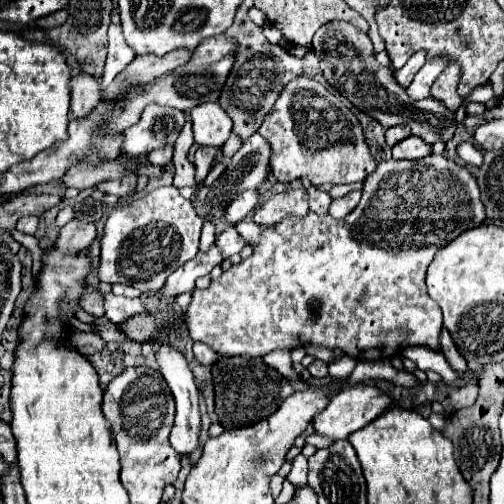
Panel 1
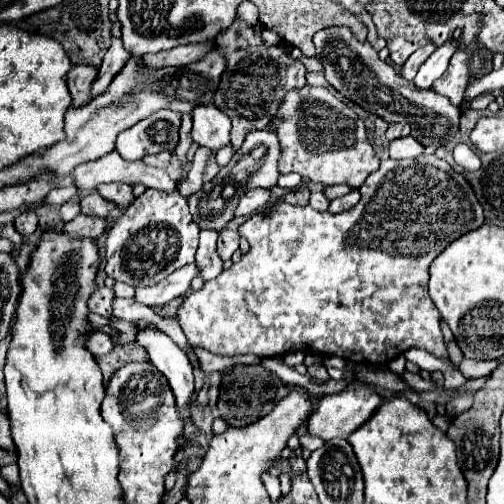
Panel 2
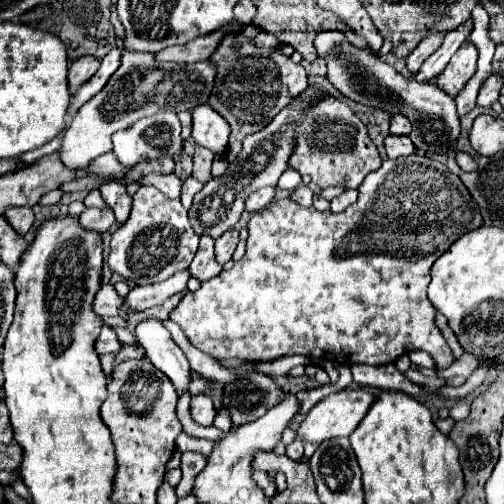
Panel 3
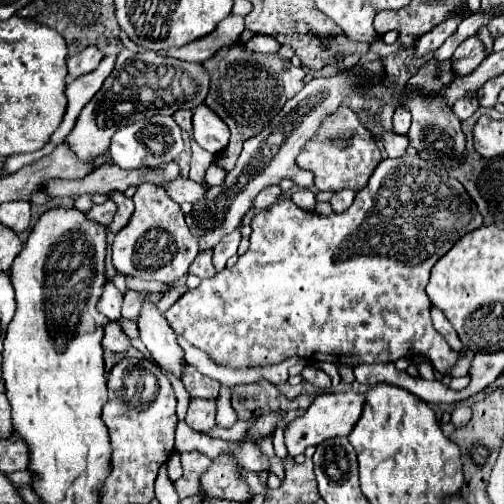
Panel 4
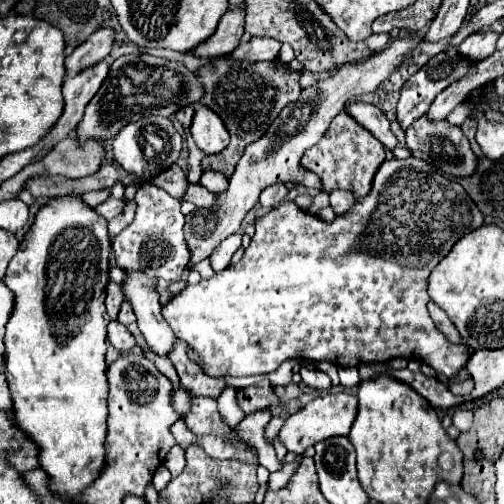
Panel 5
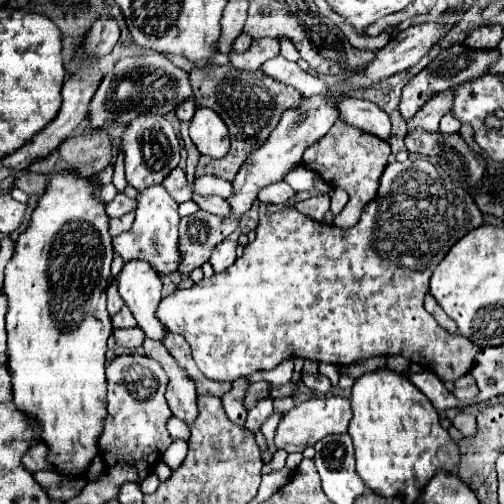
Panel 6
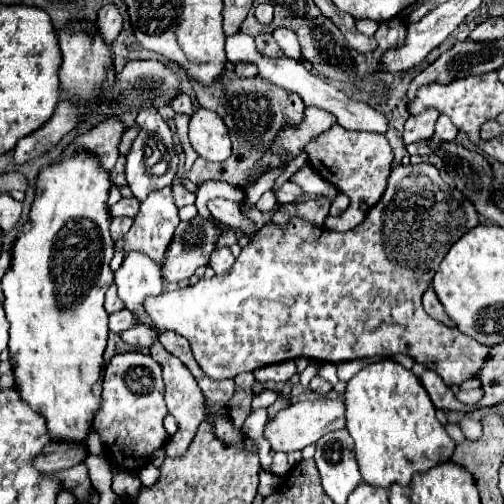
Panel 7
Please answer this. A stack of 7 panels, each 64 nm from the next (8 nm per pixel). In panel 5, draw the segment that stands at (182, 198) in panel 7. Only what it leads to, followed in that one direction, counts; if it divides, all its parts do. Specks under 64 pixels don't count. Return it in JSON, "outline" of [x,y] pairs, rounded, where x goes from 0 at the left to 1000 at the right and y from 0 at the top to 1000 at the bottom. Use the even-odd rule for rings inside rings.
{"outline":[[[341,325],[341,333],[325,337],[313,349],[317,349],[317,373],[321,377],[329,377],[349,397],[365,397],[365,373],[373,369],[373,353],[353,325]]]}

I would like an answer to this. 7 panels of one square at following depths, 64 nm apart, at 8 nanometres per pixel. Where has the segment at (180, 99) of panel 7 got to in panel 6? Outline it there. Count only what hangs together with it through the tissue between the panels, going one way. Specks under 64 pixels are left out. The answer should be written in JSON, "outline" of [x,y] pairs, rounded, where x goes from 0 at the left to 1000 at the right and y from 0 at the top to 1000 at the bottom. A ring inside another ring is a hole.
{"outline":[[[369,198],[369,202],[357,202],[357,210],[349,210],[349,230],[357,234],[357,238],[369,238],[369,242],[377,242],[381,238],[381,230],[385,230],[385,218],[389,218],[389,210],[385,210],[385,198]]]}

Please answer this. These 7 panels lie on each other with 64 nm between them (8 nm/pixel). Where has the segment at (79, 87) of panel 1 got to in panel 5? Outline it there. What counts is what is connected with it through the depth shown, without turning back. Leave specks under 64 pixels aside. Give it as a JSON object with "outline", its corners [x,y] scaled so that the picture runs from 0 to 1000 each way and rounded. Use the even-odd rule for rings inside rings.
{"outline":[[[198,52],[190,63],[183,63],[135,115],[131,115],[131,135],[135,143],[151,147],[175,131],[194,127],[198,119],[206,119],[226,87],[226,71],[230,63],[214,52]]]}

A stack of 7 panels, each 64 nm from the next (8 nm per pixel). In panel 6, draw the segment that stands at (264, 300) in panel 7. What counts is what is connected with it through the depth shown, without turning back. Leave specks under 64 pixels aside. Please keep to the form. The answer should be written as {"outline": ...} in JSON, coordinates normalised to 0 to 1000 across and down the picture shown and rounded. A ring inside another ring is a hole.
{"outline":[[[806,317],[806,321],[778,321],[766,329],[762,349],[754,353],[754,377],[750,389],[722,413],[714,440],[702,452],[679,456],[667,452],[659,444],[639,444],[639,440],[623,440],[611,429],[599,429],[595,421],[587,421],[579,409],[567,409],[560,417],[552,417],[548,425],[524,425],[516,433],[512,456],[508,456],[508,472],[504,480],[496,480],[484,492],[484,508],[476,508],[448,540],[440,544],[425,544],[421,552],[405,552],[401,560],[385,563],[381,571],[369,575],[349,575],[341,583],[333,583],[329,591],[317,595],[313,615],[310,615],[310,631],[337,655],[349,663],[361,663],[377,690],[381,690],[381,706],[393,722],[393,730],[401,734],[401,742],[417,754],[452,754],[464,758],[476,746],[496,746],[504,738],[516,734],[540,734],[548,730],[560,714],[571,710],[607,710],[607,714],[623,714],[623,718],[651,718],[651,722],[667,722],[667,726],[690,726],[714,714],[730,714],[738,706],[778,706],[778,702],[798,702],[802,710],[810,710],[813,718],[829,718],[837,722],[845,734],[865,738],[881,758],[905,758],[909,750],[917,750],[921,742],[929,742],[940,722],[944,722],[944,706],[952,702],[952,687],[940,687],[937,675],[913,667],[913,663],[893,663],[885,659],[837,607],[841,587],[849,579],[849,563],[853,563],[853,548],[861,540],[861,532],[873,524],[873,516],[885,508],[885,500],[897,492],[897,484],[905,484],[917,468],[925,468],[933,456],[948,452],[956,444],[956,421],[944,413],[940,393],[909,365],[893,361],[893,357],[877,357],[865,329],[853,325],[849,317]]]}

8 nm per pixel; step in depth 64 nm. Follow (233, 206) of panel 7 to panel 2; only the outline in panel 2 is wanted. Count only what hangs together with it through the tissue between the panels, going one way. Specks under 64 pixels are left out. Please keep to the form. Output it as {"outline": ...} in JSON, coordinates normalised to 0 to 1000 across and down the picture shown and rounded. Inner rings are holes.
{"outline":[[[226,298],[214,310],[194,317],[159,325],[147,337],[147,365],[151,373],[187,377],[202,361],[250,361],[250,365],[286,365],[290,373],[349,381],[349,357],[333,349],[329,337],[294,333],[282,317],[250,321]]]}

